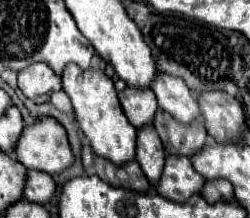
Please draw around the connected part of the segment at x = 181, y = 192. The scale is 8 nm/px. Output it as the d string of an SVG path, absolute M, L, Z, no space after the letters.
M167 156L165 168L157 184L153 184L155 192L169 198L187 202L193 194L199 194L205 184L205 178L193 170L191 160L187 156Z

